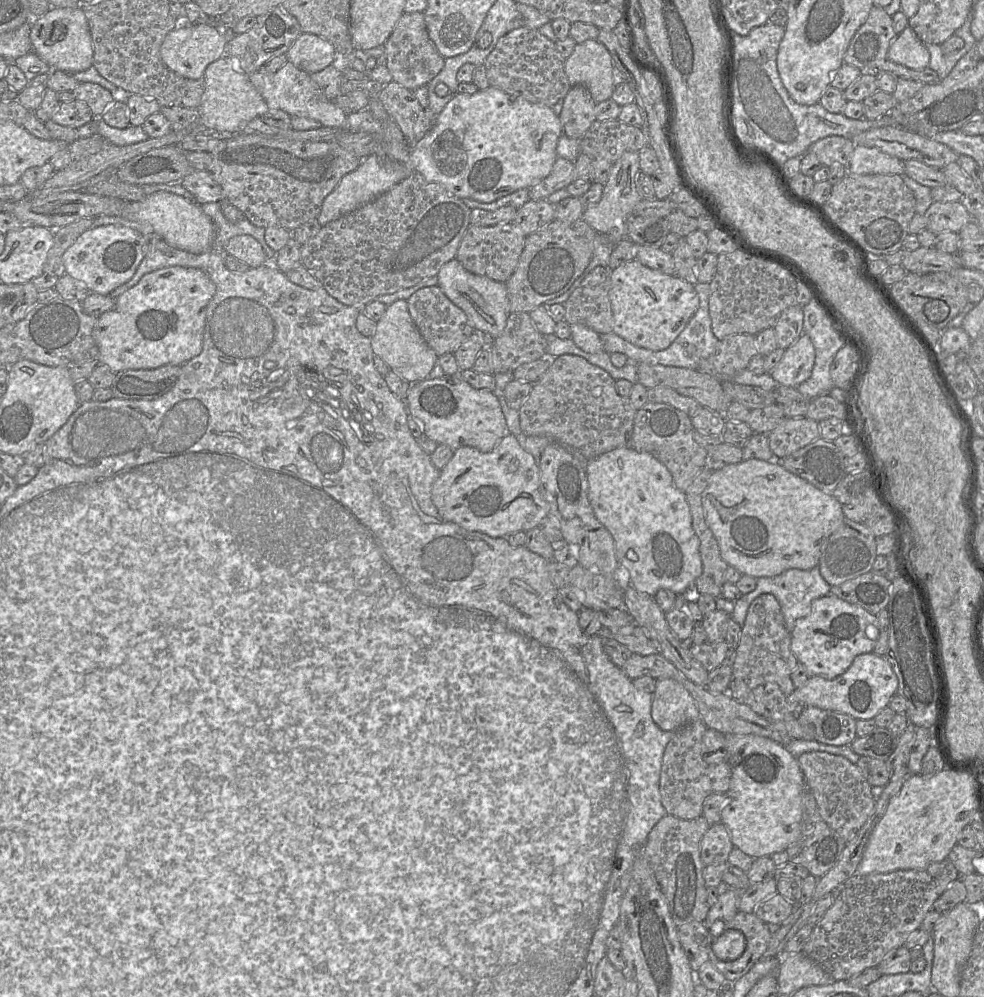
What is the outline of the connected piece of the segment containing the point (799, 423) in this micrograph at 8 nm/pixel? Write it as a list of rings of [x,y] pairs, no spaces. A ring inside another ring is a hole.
[[[784,418],[767,434],[775,459],[784,458],[820,438],[817,421],[804,418]]]

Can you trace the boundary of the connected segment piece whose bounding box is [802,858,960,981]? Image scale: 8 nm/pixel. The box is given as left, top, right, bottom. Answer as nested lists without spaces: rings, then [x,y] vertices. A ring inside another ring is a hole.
[[[949,858],[932,863],[921,870],[855,874],[832,891],[833,904],[812,929],[802,953],[819,964],[837,981],[848,981],[867,968],[877,967],[889,951],[904,945],[911,933],[920,928],[934,902],[959,877],[959,872]]]

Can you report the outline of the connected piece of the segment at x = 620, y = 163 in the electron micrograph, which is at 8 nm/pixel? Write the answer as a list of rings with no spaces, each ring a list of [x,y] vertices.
[[[625,152],[610,170],[608,181],[603,188],[601,200],[595,206],[585,209],[581,219],[599,234],[608,234],[615,224],[628,221],[633,208],[642,200],[637,192],[636,185],[636,177],[639,172],[639,152]]]

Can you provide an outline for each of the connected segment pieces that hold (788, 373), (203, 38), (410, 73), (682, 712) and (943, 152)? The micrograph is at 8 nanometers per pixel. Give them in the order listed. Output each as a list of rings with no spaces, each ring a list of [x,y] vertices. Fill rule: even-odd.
[[[806,334],[784,350],[779,364],[771,372],[771,377],[780,386],[798,387],[806,381],[815,362],[815,348]]]
[[[208,21],[181,23],[165,37],[160,48],[162,61],[180,76],[195,80],[203,78],[207,66],[226,54],[228,41],[217,27]]]
[[[422,12],[404,13],[383,46],[387,60],[386,67],[393,81],[412,91],[427,86],[445,64],[445,58],[429,37]]]
[[[656,679],[651,716],[664,731],[677,731],[700,719],[696,701],[682,684],[672,679]]]
[[[885,126],[852,137],[855,146],[878,148],[902,161],[917,160],[937,169],[958,162],[958,154],[948,146],[906,129]]]

